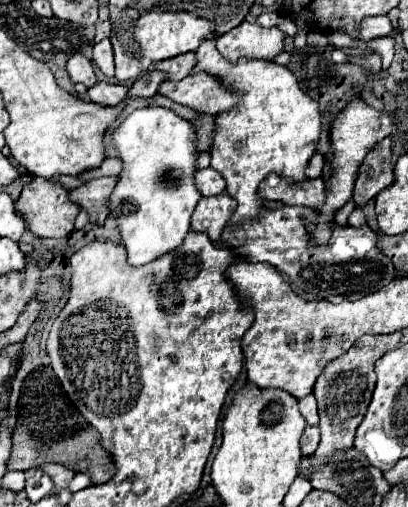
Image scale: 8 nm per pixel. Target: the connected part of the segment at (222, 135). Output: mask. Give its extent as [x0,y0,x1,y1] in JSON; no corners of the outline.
[192,37,320,225]

